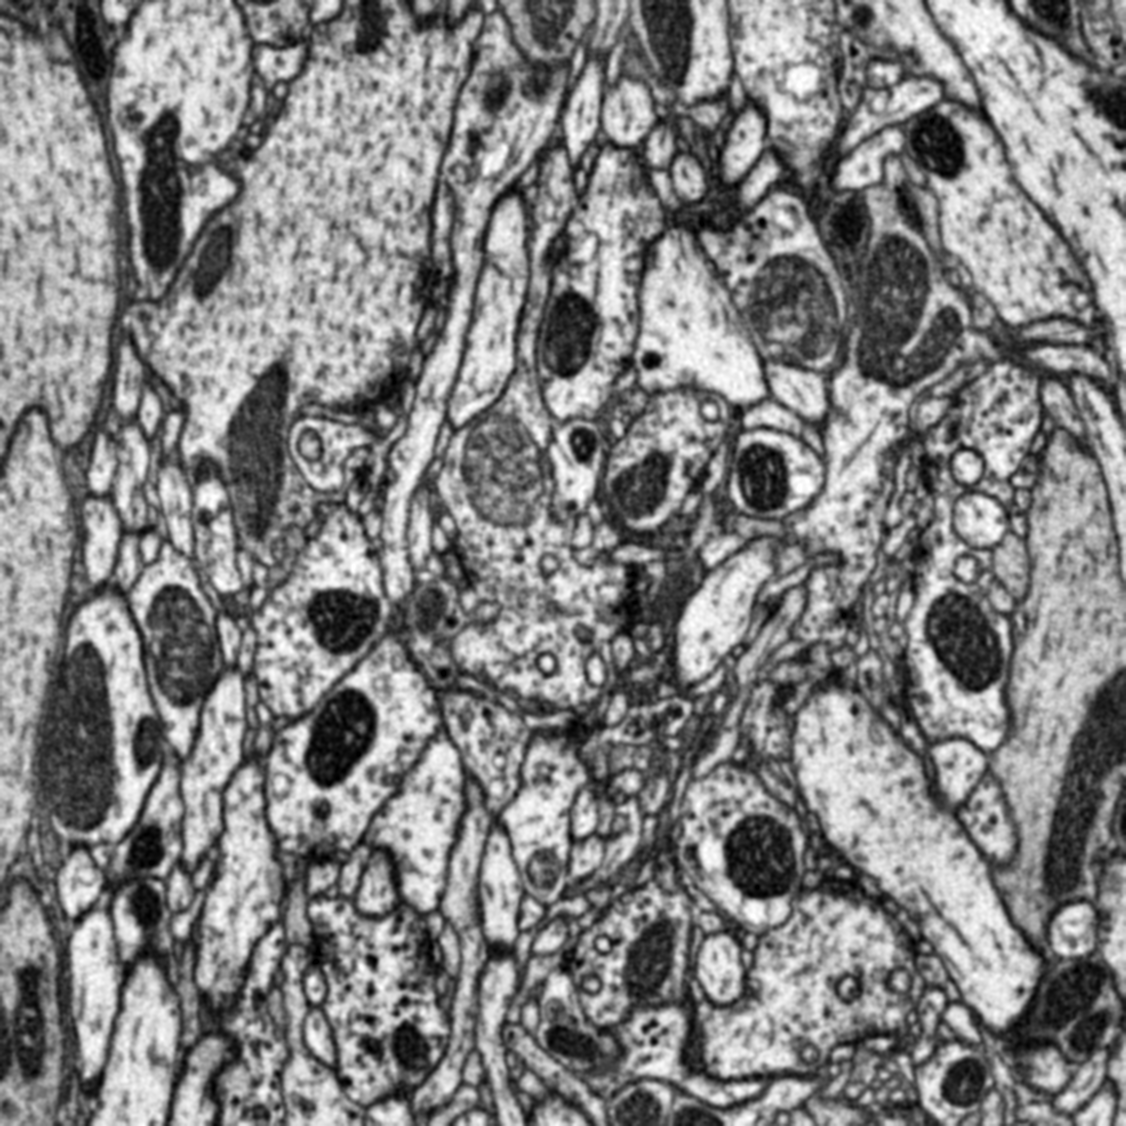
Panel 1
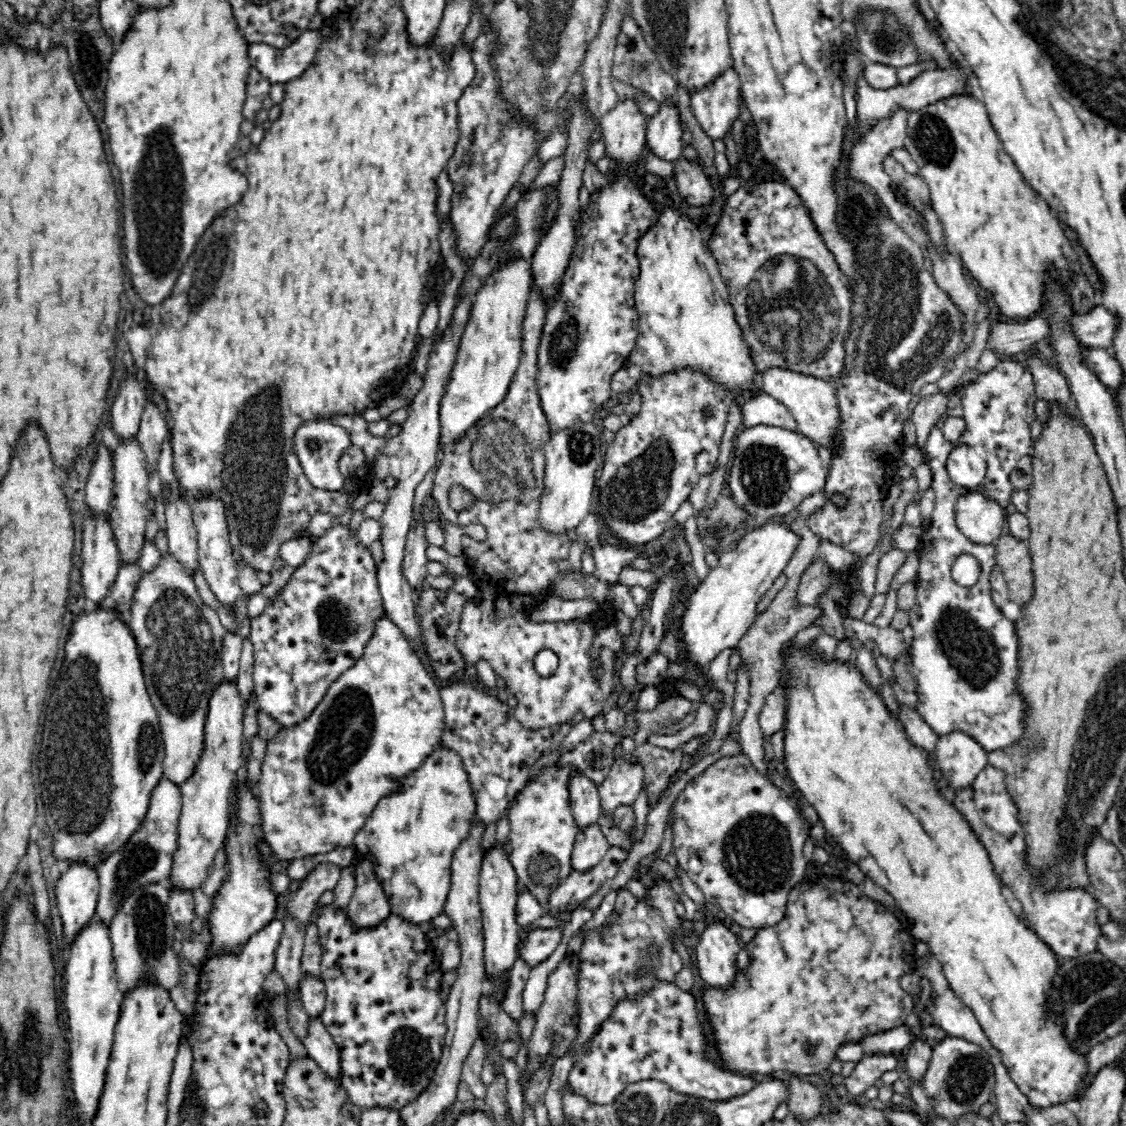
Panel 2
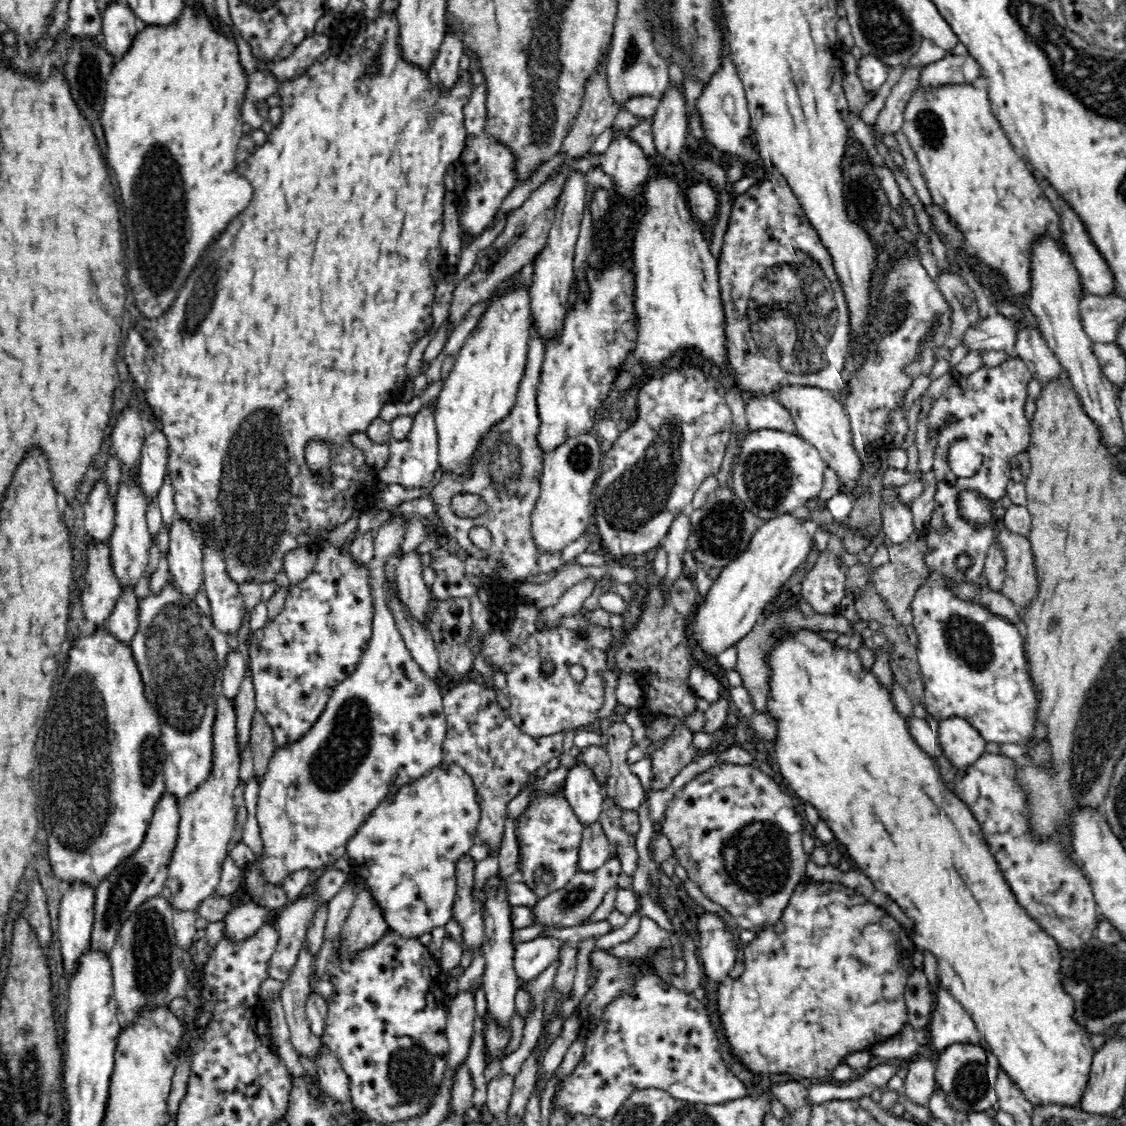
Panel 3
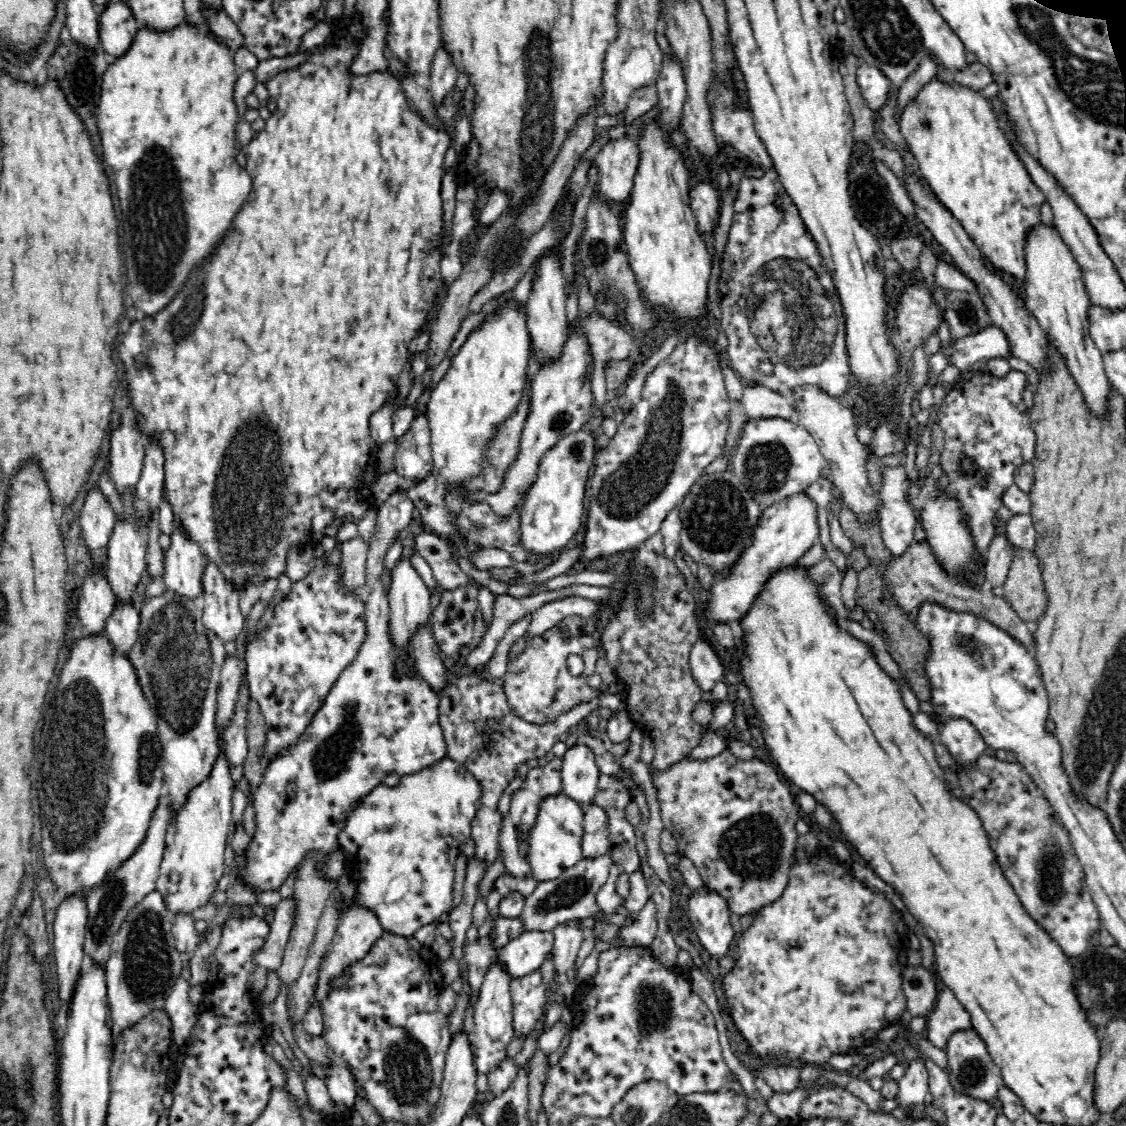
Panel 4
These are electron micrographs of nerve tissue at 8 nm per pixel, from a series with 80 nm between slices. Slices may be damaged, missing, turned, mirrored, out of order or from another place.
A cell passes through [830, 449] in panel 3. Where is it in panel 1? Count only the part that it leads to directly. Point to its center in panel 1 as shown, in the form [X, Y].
[806, 392]

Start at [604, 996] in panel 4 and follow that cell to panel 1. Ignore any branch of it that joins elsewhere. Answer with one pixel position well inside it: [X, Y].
[655, 1040]

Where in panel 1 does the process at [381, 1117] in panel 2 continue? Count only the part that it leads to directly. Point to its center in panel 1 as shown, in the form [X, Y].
[390, 1125]

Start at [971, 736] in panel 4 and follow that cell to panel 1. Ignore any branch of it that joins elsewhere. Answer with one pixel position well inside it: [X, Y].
[957, 767]

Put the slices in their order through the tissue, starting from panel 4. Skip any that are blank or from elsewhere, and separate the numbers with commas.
4, 3, 2, 1

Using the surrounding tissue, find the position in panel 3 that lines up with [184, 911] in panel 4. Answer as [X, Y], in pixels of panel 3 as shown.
[186, 919]

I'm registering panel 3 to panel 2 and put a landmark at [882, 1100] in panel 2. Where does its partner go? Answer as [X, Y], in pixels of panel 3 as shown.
[884, 1108]

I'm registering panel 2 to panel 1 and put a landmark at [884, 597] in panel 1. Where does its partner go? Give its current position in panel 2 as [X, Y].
[884, 597]

